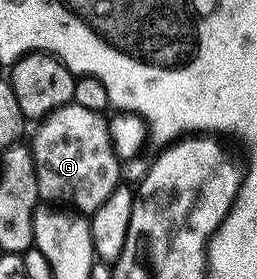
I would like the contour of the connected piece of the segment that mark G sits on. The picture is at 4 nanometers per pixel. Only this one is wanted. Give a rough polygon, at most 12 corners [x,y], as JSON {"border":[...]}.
{"border":[[102,114],[38,124],[40,200],[93,213],[120,186]]}

